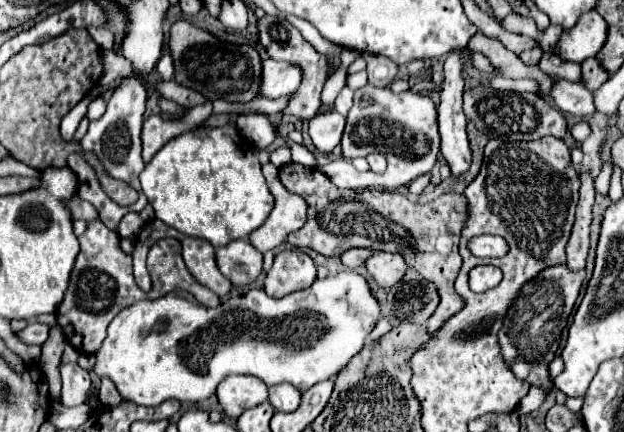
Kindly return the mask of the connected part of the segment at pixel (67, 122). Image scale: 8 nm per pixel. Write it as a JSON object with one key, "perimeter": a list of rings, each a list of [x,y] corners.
{"perimeter":[[[83,99],[83,101],[81,101],[69,115],[63,117],[61,127],[59,127],[59,131],[61,131],[61,139],[63,139],[63,141],[73,141],[73,133],[75,133],[77,125],[79,125],[81,115],[87,113],[87,105],[89,105],[89,101],[91,101],[91,99]]]}

